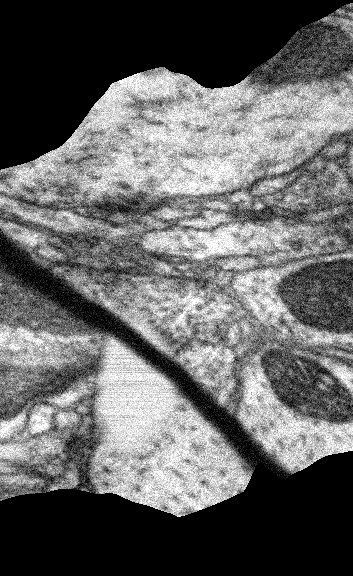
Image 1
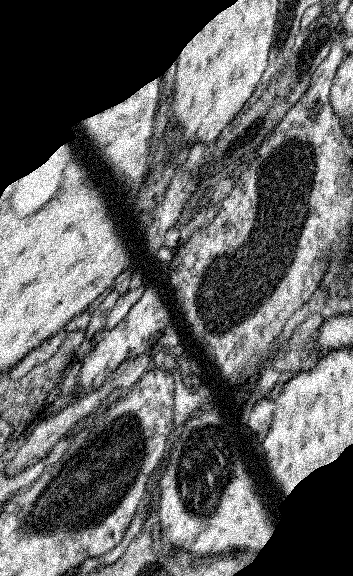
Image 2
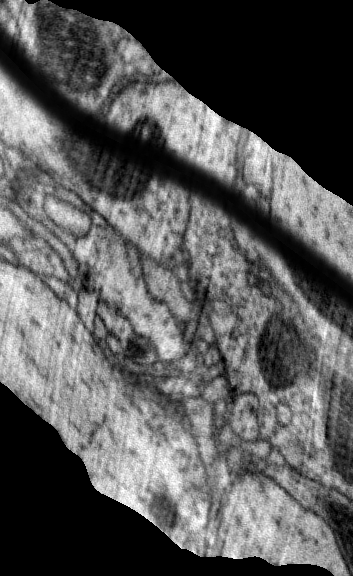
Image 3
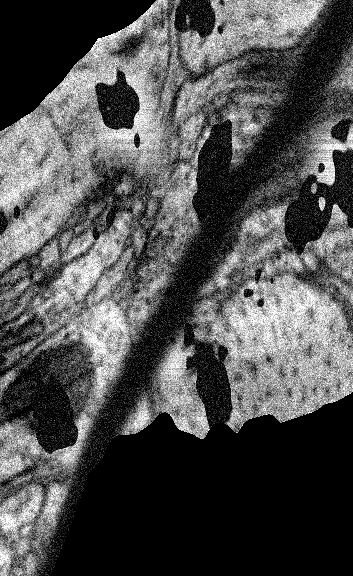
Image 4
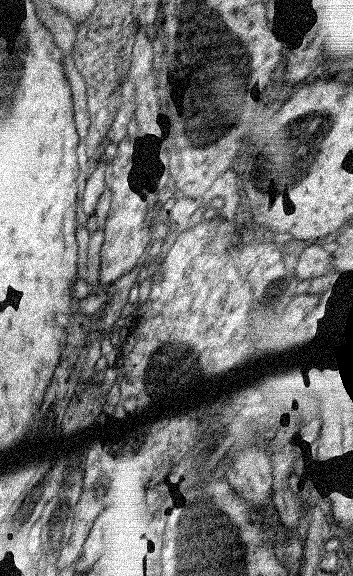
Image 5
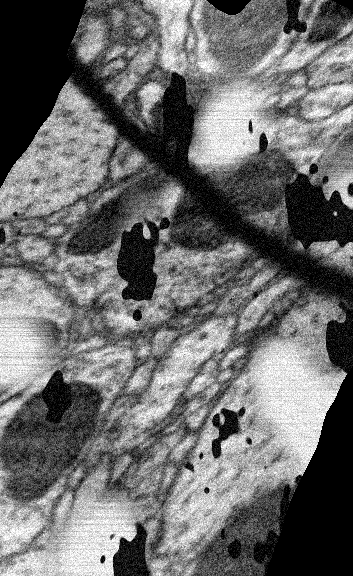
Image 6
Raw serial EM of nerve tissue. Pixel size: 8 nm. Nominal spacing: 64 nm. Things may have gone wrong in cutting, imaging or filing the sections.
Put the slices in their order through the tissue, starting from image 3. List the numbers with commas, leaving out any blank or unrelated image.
3, 4, 1, 6, 2, 5

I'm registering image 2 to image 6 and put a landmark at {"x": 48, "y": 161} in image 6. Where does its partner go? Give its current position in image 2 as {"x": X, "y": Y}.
{"x": 321, "y": 428}

